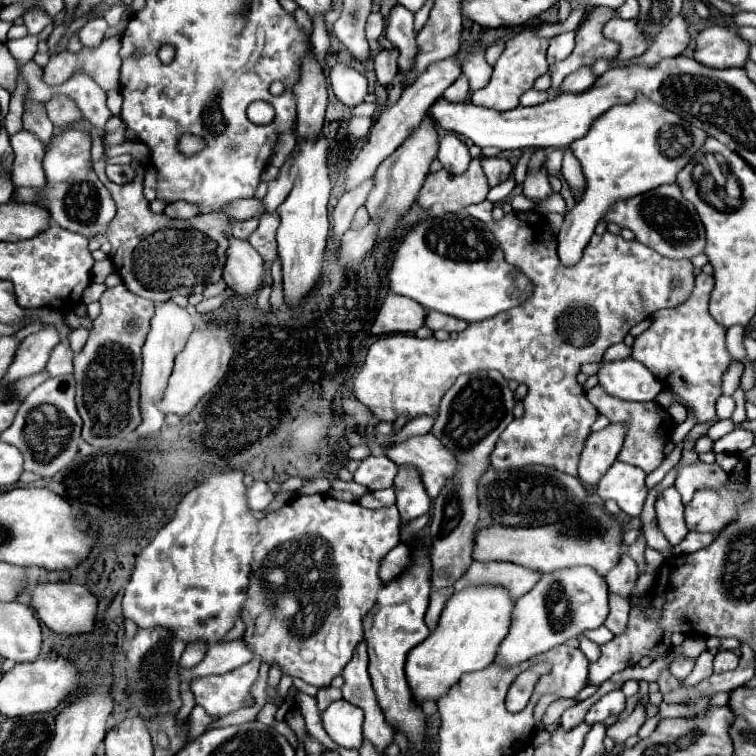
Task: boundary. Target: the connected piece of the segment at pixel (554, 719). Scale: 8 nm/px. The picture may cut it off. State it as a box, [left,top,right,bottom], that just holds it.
[543,699,579,727]

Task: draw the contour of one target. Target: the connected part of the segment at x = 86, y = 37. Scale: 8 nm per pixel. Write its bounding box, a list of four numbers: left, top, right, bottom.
[79,17,107,49]

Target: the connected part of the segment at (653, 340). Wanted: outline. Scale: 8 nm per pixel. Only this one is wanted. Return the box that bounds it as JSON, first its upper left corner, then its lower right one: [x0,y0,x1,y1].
[633,273,733,423]

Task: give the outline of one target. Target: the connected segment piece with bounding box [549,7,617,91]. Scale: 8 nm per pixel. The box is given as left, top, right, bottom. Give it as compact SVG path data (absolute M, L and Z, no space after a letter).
M597 7L585 23L575 33L575 49L573 53L559 63L549 65L551 73L551 91L557 91L563 83L563 79L577 71L583 65L593 65L599 57L613 59L617 55L617 43L603 37L601 29L609 17L615 17L615 11L609 7Z

